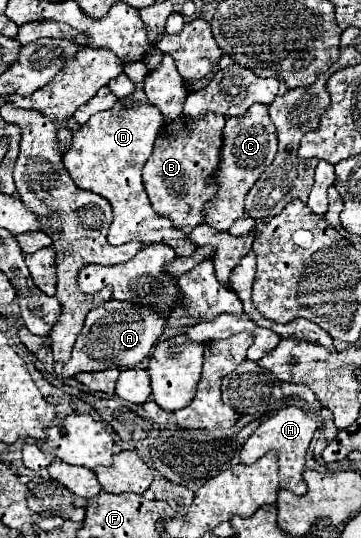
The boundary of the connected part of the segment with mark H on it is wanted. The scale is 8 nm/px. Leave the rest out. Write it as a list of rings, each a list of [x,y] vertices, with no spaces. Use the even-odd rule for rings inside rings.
[[[287,406],[279,410],[275,416],[265,420],[243,444],[241,448],[241,462],[243,464],[253,464],[261,454],[267,450],[277,450],[279,454],[279,486],[285,490],[291,490],[295,494],[305,494],[307,484],[303,480],[303,464],[305,464],[305,452],[309,448],[309,442],[313,438],[313,432],[317,428],[317,422],[309,418],[301,408],[297,406]]]

